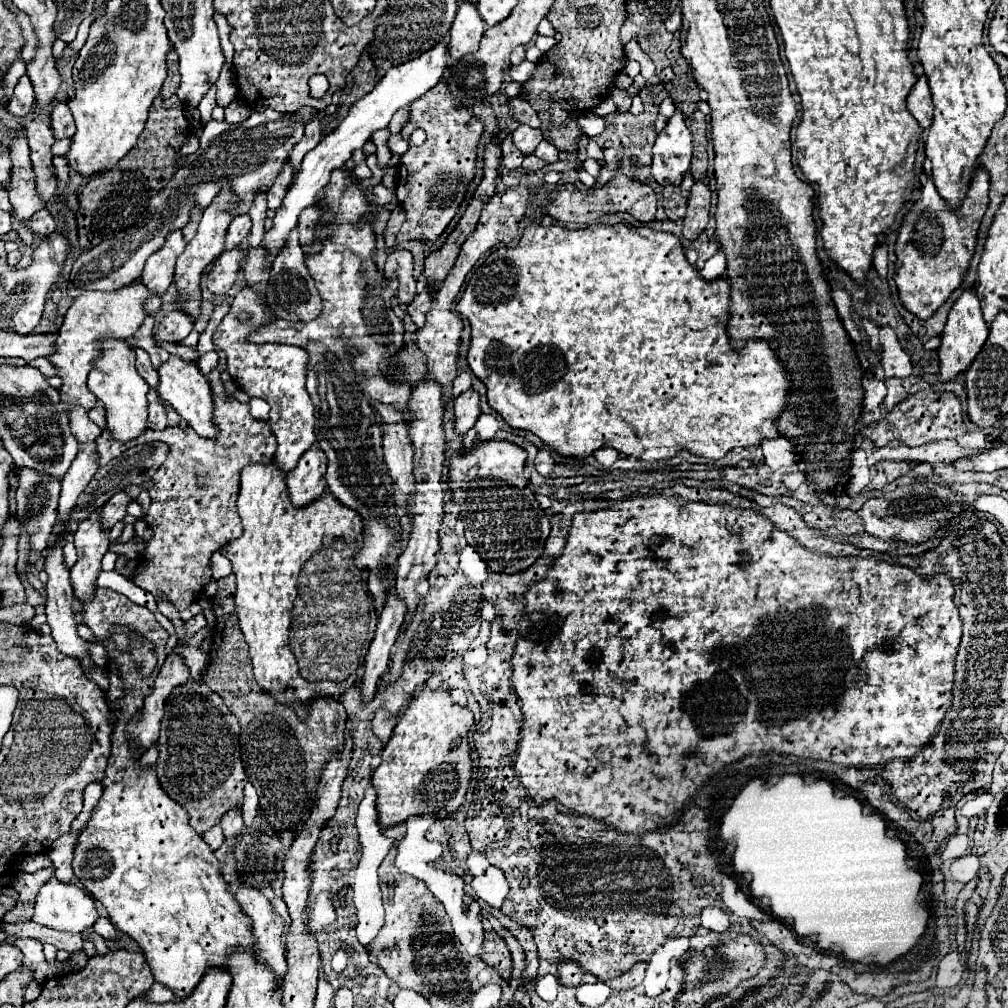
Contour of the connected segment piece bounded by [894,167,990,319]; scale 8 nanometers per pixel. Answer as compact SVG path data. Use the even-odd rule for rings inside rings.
M976 167L966 199L962 205L952 207L938 195L932 177L928 175L926 183L920 187L920 199L914 201L910 211L904 215L896 239L898 259L894 281L898 285L902 305L920 319L928 319L962 283L962 277L974 253L980 221L988 207L988 187L990 175L984 167Z

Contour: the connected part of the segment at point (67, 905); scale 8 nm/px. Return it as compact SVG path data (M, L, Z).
M52 875L36 895L32 921L60 931L80 933L96 921L94 897L76 883L62 883Z

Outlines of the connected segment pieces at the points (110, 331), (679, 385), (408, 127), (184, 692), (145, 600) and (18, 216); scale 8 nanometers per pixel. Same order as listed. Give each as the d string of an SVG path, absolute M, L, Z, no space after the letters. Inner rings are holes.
M136 279L116 291L86 291L74 299L58 331L58 349L50 355L50 361L58 367L58 375L64 379L60 397L66 405L66 411L74 403L82 405L84 409L92 409L96 405L96 397L92 397L90 389L86 387L86 377L102 353L104 337L114 337L118 341L128 341L134 337L148 315L146 299L152 295L154 293L140 279Z
M596 223L582 229L566 229L560 225L530 225L524 229L516 247L494 249L480 261L480 265L472 271L460 301L456 303L456 311L464 315L472 325L468 365L474 375L488 387L490 407L500 413L510 427L532 431L556 453L588 457L600 447L614 447L616 451L642 461L658 461L676 455L680 449L688 449L706 459L720 459L734 447L760 445L764 439L780 437L776 423L784 413L790 397L788 371L782 363L776 363L776 351L772 347L768 349L766 341L762 341L762 359L736 359L738 351L732 347L726 333L728 293L728 279L704 279L700 271L688 263L682 243L672 233L656 231L656 235L644 237L636 227L626 227L624 223Z
M438 83L410 105L410 119L400 131L402 137L408 139L416 127L426 131L426 141L420 147L410 145L398 167L396 197L408 215L398 233L398 241L436 241L456 215L466 187L474 177L482 123L468 109L452 109L452 101L448 101L448 87Z
M188 681L180 685L180 689L172 691L172 697L168 697L164 721L160 727L160 739L158 739L160 755L156 761L156 773L164 791L190 813L190 825L198 833L204 833L206 829L216 825L228 809L240 805L244 799L242 793L244 793L246 773L240 761L238 735L240 735L240 725L236 717L228 713L224 701L214 691L210 691L204 683Z
M102 571L96 579L96 585L98 587L110 587L122 595L126 595L130 601L136 601L138 605L144 605L148 607L150 611L158 611L156 607L156 599L154 595L150 595L148 591L144 591L142 587L138 587L132 579L124 577L122 573L116 573L116 571Z
M18 129L16 137L12 137L10 159L12 159L12 169L10 169L10 181L8 181L8 197L14 207L12 215L16 219L12 227L18 231L24 243L32 243L36 235L28 227L24 227L22 221L28 221L44 205L40 205L40 197L36 197L36 191L34 191L30 147L22 129Z

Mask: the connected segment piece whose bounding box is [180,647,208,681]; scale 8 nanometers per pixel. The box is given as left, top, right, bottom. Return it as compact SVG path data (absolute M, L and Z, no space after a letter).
M186 647L186 651L180 653L180 655L184 655L184 659L186 659L186 663L190 667L190 673L192 673L192 679L198 681L202 677L202 673L204 673L206 665L208 665L208 653L204 653L202 649Z

